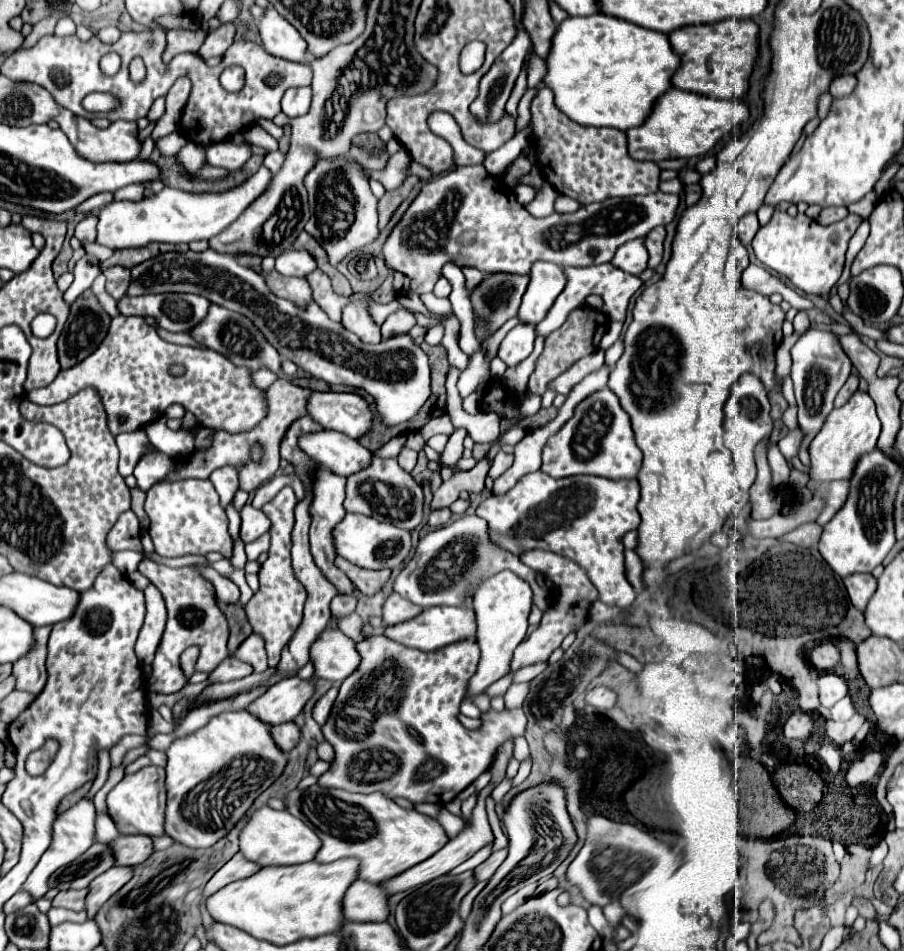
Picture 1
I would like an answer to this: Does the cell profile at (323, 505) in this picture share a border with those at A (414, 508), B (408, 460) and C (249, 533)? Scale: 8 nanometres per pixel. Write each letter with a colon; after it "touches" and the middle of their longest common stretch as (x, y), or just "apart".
A: touches (345, 496)
B: apart
C: apart

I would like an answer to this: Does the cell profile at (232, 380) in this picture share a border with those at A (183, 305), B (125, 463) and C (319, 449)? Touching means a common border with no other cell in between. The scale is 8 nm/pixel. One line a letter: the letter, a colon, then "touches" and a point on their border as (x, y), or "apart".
A: touches (132, 315)
B: touches (128, 431)
C: apart

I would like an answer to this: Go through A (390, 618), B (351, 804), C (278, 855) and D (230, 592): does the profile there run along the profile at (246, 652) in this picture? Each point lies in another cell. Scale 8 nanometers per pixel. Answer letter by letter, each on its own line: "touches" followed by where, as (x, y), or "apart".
A: apart
B: apart
C: apart
D: apart

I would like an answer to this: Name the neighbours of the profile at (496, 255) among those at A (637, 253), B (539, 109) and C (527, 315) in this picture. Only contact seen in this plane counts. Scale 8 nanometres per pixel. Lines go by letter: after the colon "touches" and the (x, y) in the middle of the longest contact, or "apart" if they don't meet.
A: touches (623, 244)
B: touches (619, 197)
C: touches (543, 259)

